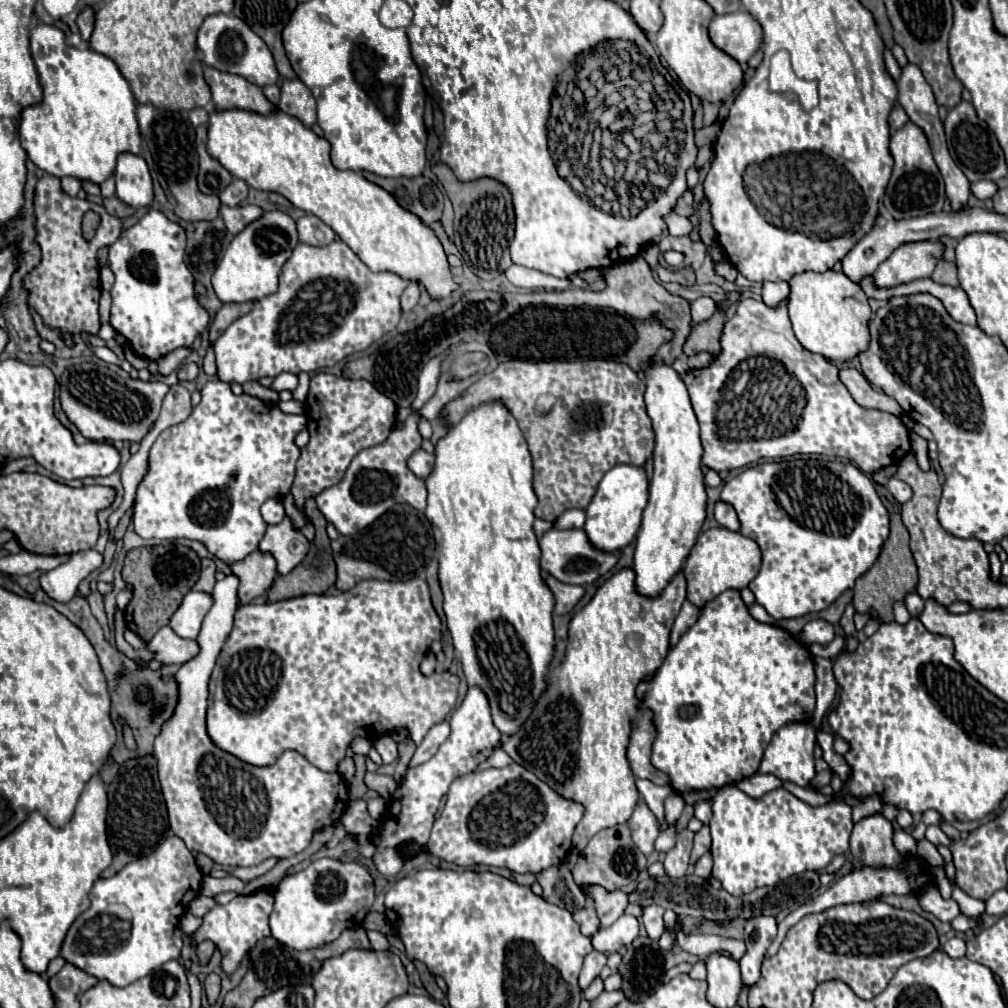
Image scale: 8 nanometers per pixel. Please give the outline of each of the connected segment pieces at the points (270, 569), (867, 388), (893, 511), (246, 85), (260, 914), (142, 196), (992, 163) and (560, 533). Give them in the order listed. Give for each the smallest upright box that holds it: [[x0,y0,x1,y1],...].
[[231,550,277,604],[839,368,903,416],[853,484,917,622],[203,66,275,114],[195,888,275,974],[115,154,153,208],[943,102,1007,182],[539,528,619,584]]

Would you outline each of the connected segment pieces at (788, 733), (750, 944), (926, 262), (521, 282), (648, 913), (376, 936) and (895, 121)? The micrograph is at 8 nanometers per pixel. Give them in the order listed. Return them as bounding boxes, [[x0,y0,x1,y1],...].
[[759,718,815,788],[741,916,777,986],[873,240,945,286],[505,264,587,290],[643,904,665,938],[367,932,389,950],[889,106,909,132]]

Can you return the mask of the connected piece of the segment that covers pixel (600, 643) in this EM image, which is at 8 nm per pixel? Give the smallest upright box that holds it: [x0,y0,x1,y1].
[501,568,687,850]

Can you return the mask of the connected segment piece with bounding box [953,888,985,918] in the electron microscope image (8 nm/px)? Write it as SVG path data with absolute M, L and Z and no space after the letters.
M953 888L953 900L959 904L963 916L977 918L977 916L981 916L981 914L985 912L985 902L967 896L967 894L965 894L963 890L959 890L959 888Z

